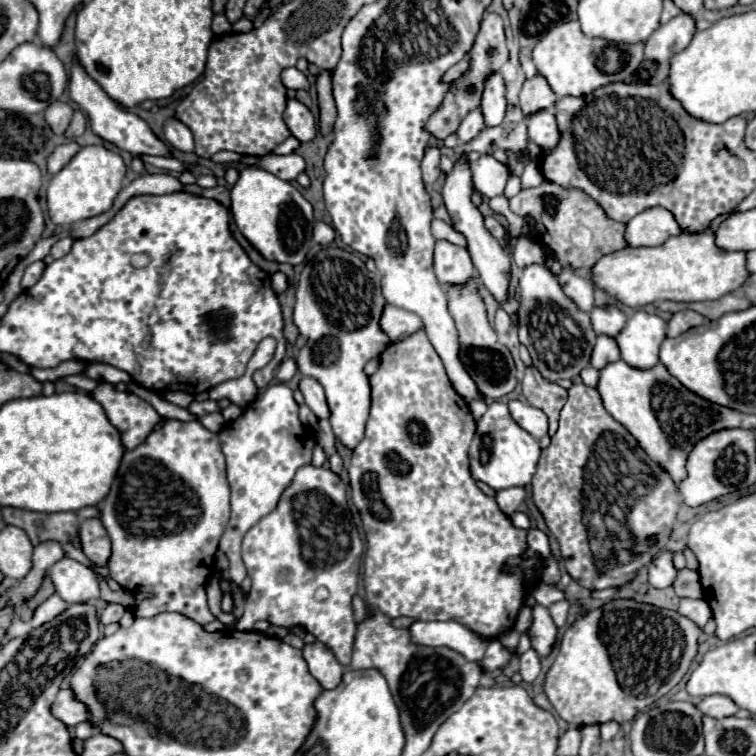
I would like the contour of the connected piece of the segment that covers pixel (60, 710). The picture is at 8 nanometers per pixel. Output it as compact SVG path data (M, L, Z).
M62 689L52 705L52 713L62 721L66 723L68 727L70 725L78 725L82 721L90 721L92 715L88 711L88 707L76 699L74 691L72 689Z

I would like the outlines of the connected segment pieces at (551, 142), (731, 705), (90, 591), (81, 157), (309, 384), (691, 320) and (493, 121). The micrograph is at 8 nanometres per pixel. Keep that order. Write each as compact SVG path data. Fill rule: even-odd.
M538 111L528 117L528 135L542 151L552 151L560 141L560 131L556 119L550 111Z
M724 695L704 697L704 699L698 703L698 709L702 711L702 715L716 717L716 719L732 717L732 715L736 715L736 711L738 711L736 703L734 703L730 697L724 697Z
M64 557L58 563L54 563L48 575L56 587L56 593L68 605L82 603L82 601L94 601L100 597L100 587L98 587L94 573L86 565L70 557Z
M102 145L82 147L70 159L70 163L50 179L50 185L46 189L50 219L56 225L72 225L76 221L108 211L122 189L124 175L126 175L126 165L118 153L108 151Z
M304 377L300 381L300 391L304 393L306 405L314 411L316 417L320 417L320 419L328 419L330 417L330 409L328 409L328 403L326 403L324 389L322 389L322 385L316 379Z
M680 311L680 313L674 313L670 323L668 323L668 337L678 337L682 333L686 333L688 329L692 327L698 327L702 325L706 319L696 313L696 311Z
M500 73L492 75L484 87L484 99L482 99L482 115L486 127L496 127L504 121L506 115L506 97L504 97L504 81Z

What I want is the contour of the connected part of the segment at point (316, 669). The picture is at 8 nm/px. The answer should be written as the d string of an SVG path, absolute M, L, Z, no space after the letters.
M320 641L312 645L304 645L304 659L310 667L310 673L316 677L316 681L322 685L322 689L334 689L342 675L344 675L344 665L338 663L336 655Z

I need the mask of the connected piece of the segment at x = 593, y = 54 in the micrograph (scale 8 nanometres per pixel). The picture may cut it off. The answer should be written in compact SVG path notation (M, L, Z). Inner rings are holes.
M568 21L552 27L534 47L532 57L536 61L538 73L548 81L556 97L580 97L588 95L608 83L624 81L628 75L632 75L638 65L644 61L644 45L624 45L624 43L612 43L606 39L590 39L580 31L578 21Z

